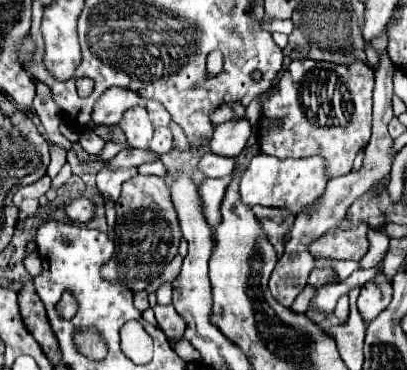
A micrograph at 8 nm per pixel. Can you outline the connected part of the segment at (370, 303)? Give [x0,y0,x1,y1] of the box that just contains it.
[357,273,391,323]

